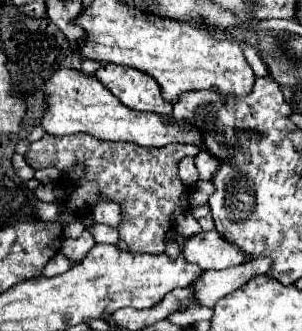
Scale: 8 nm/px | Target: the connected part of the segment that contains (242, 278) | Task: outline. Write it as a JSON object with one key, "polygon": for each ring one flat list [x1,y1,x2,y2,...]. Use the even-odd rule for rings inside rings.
{"polygon":[[266,257,252,259,244,265,228,267,222,271,204,271,194,283,194,305,214,307,218,299,234,293,242,285,246,285,254,275,264,275,270,269,272,261]]}

